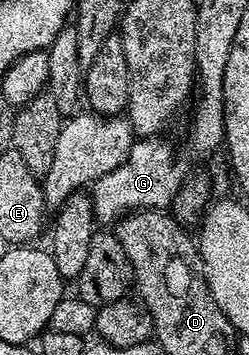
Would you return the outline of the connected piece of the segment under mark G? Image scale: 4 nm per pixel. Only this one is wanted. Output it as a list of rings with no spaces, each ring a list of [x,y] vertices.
[[[163,136],[141,137],[133,140],[130,155],[114,171],[102,175],[90,189],[95,220],[119,222],[129,211],[142,209],[167,210],[190,170],[176,149]]]

